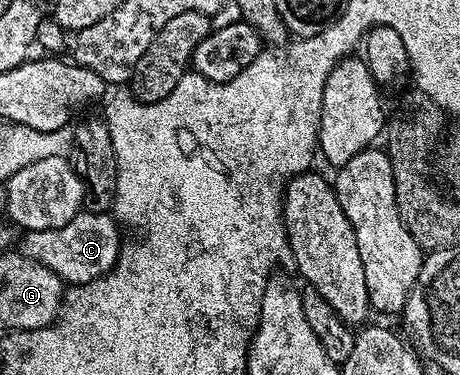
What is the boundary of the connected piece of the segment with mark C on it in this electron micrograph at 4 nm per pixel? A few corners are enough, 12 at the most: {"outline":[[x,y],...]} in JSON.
{"outline":[[81,210],[58,229],[25,231],[20,255],[65,285],[116,265],[122,228]]}

